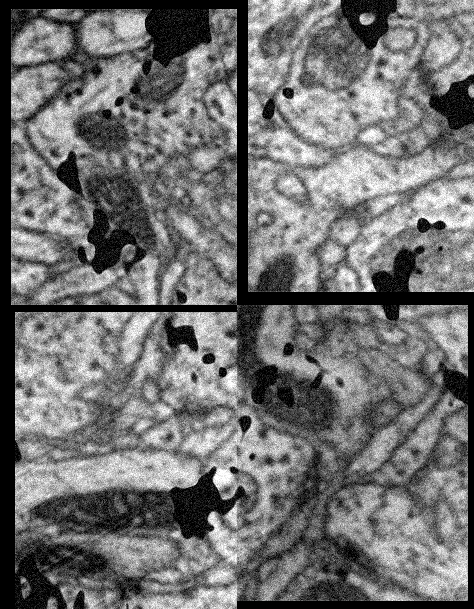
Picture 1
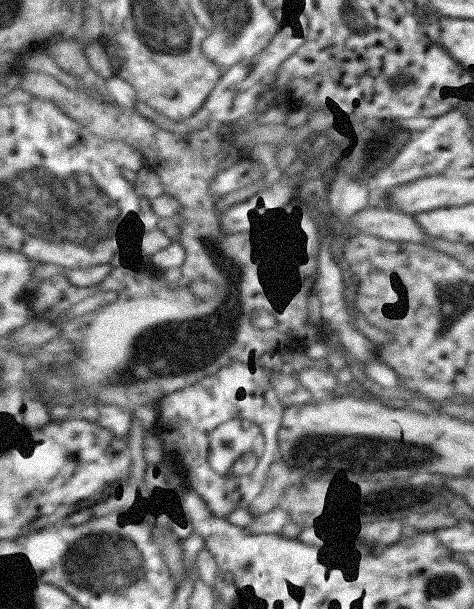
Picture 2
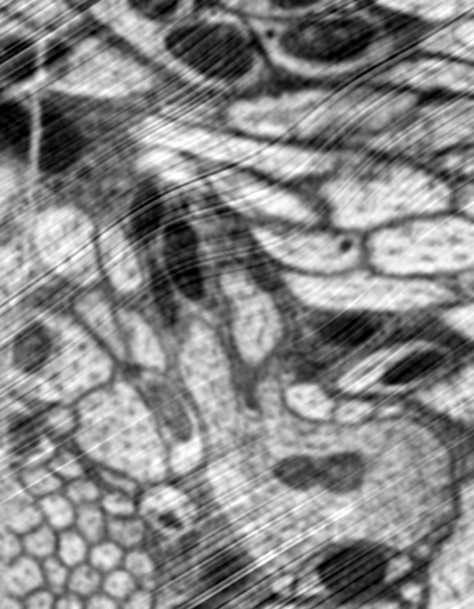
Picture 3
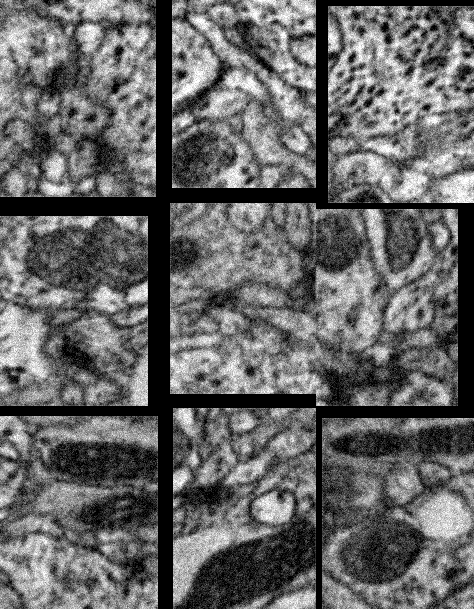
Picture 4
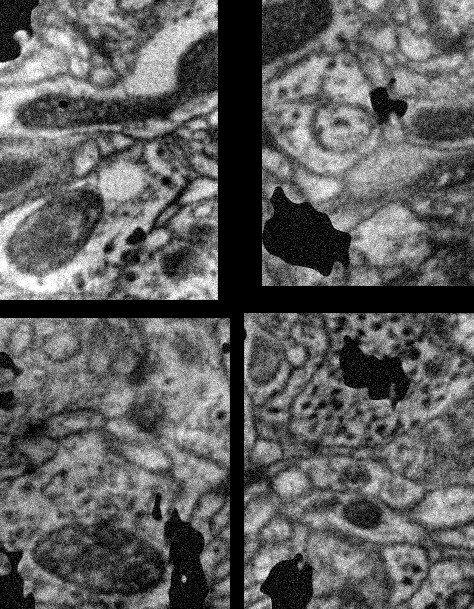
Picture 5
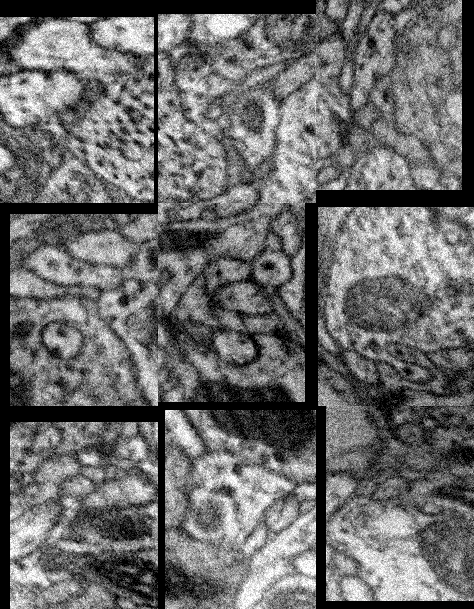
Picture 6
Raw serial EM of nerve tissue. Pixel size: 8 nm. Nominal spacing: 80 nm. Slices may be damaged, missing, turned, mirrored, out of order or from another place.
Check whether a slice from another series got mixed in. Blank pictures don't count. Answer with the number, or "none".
3

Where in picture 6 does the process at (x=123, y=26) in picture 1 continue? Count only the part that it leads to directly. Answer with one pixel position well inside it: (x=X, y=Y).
(x=129, y=33)

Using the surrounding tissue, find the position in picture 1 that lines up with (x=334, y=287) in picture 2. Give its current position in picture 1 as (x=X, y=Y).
(x=152, y=342)

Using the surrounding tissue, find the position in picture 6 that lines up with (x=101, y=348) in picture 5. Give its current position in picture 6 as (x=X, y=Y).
(x=380, y=59)

